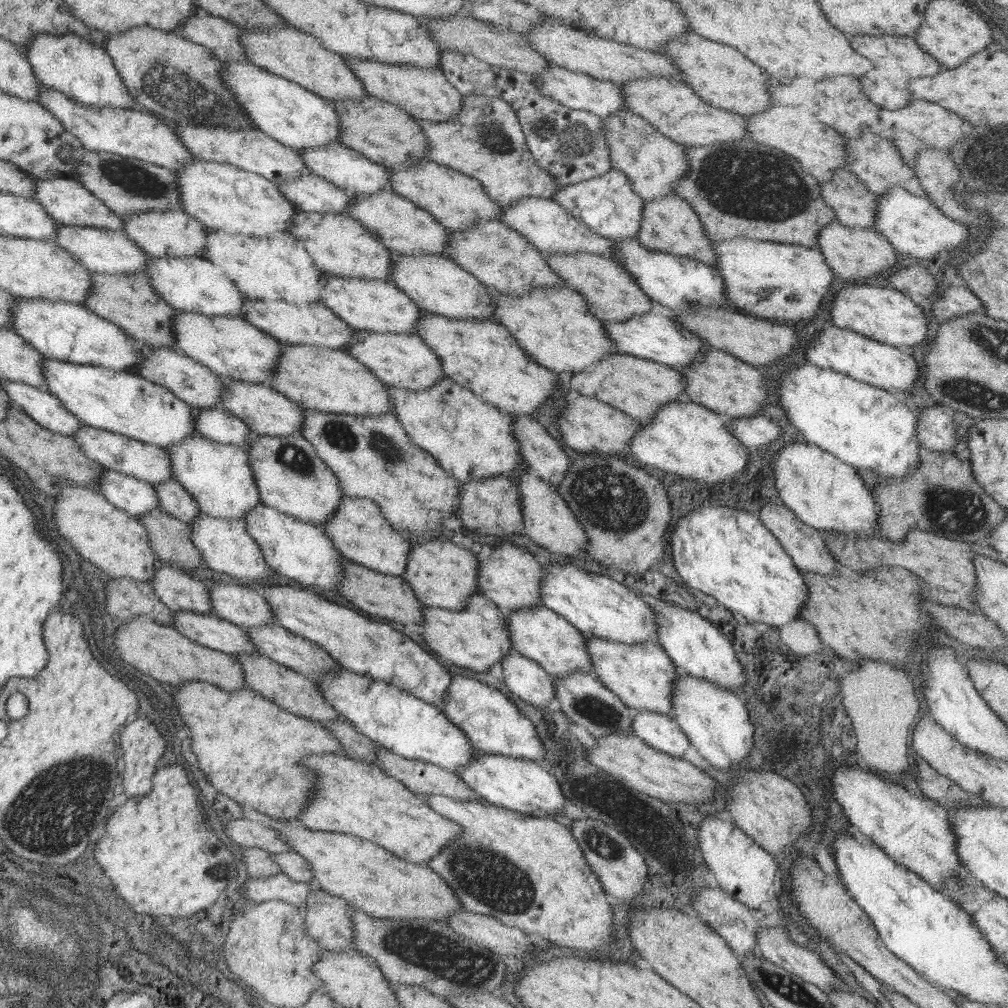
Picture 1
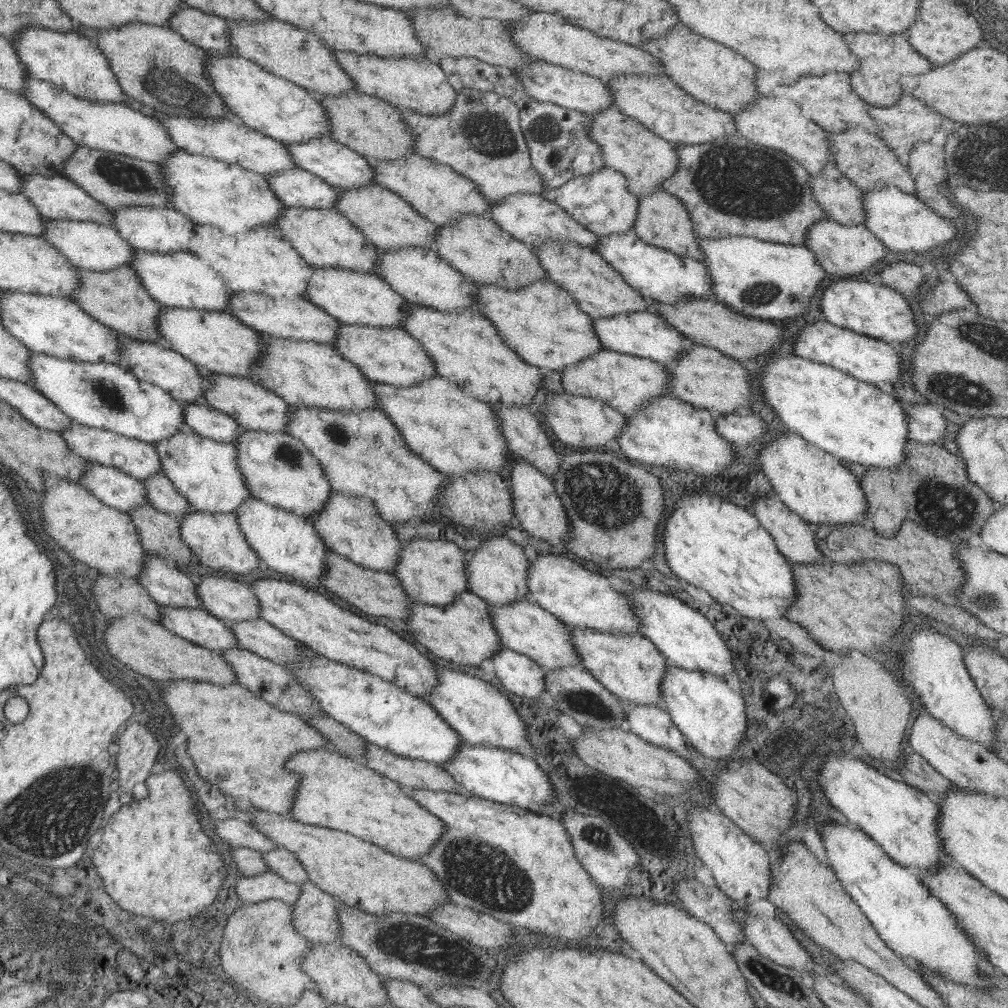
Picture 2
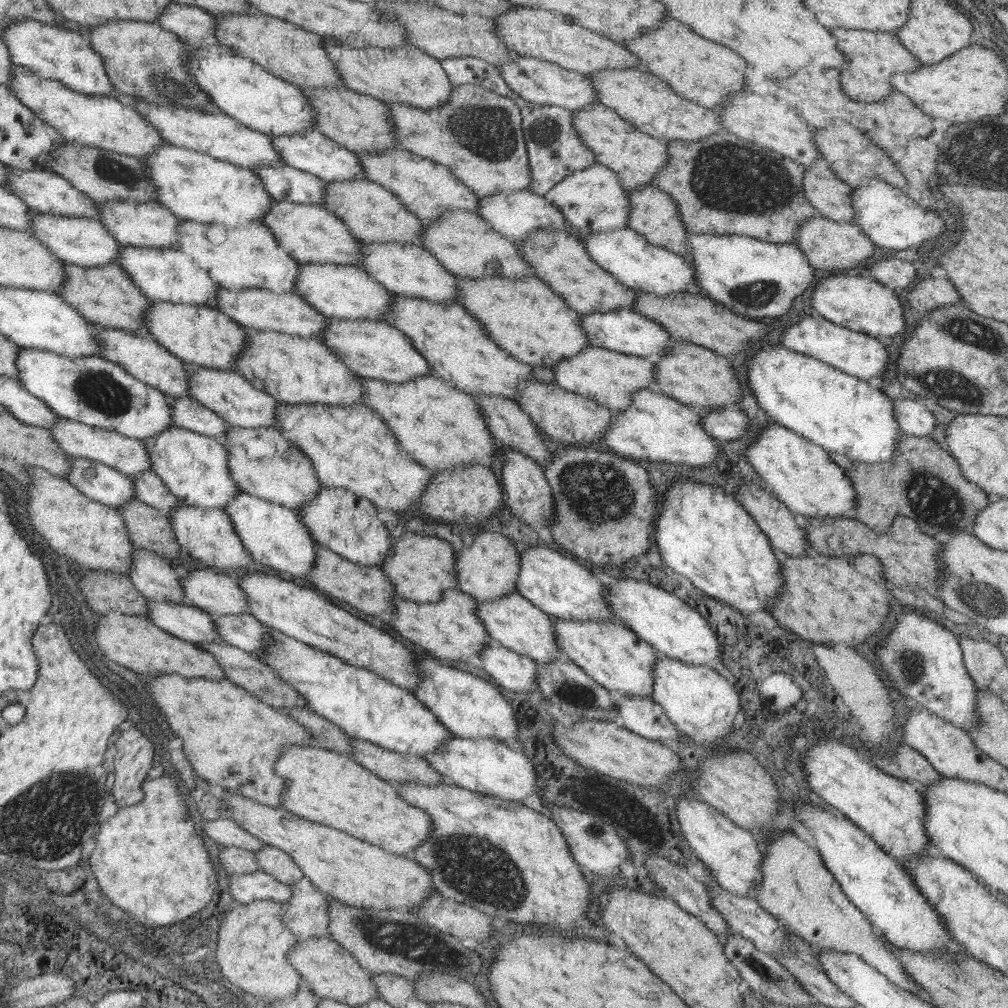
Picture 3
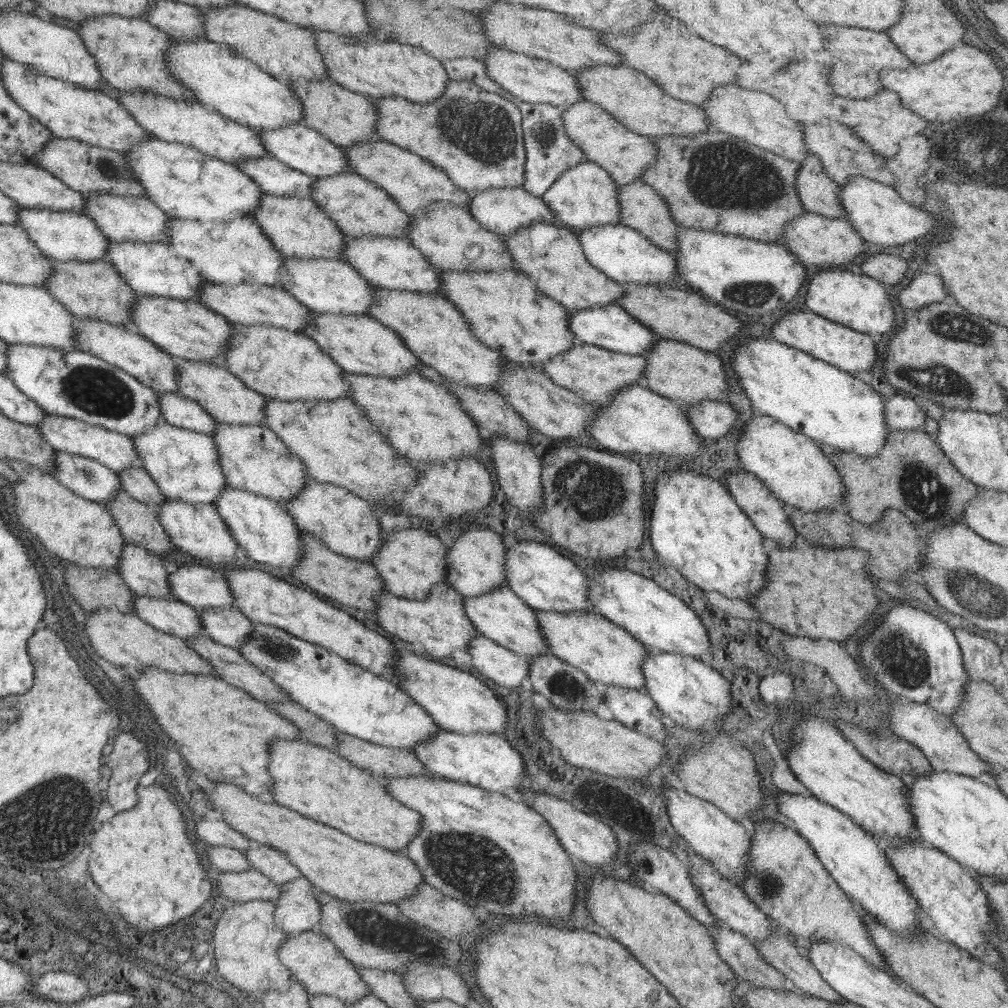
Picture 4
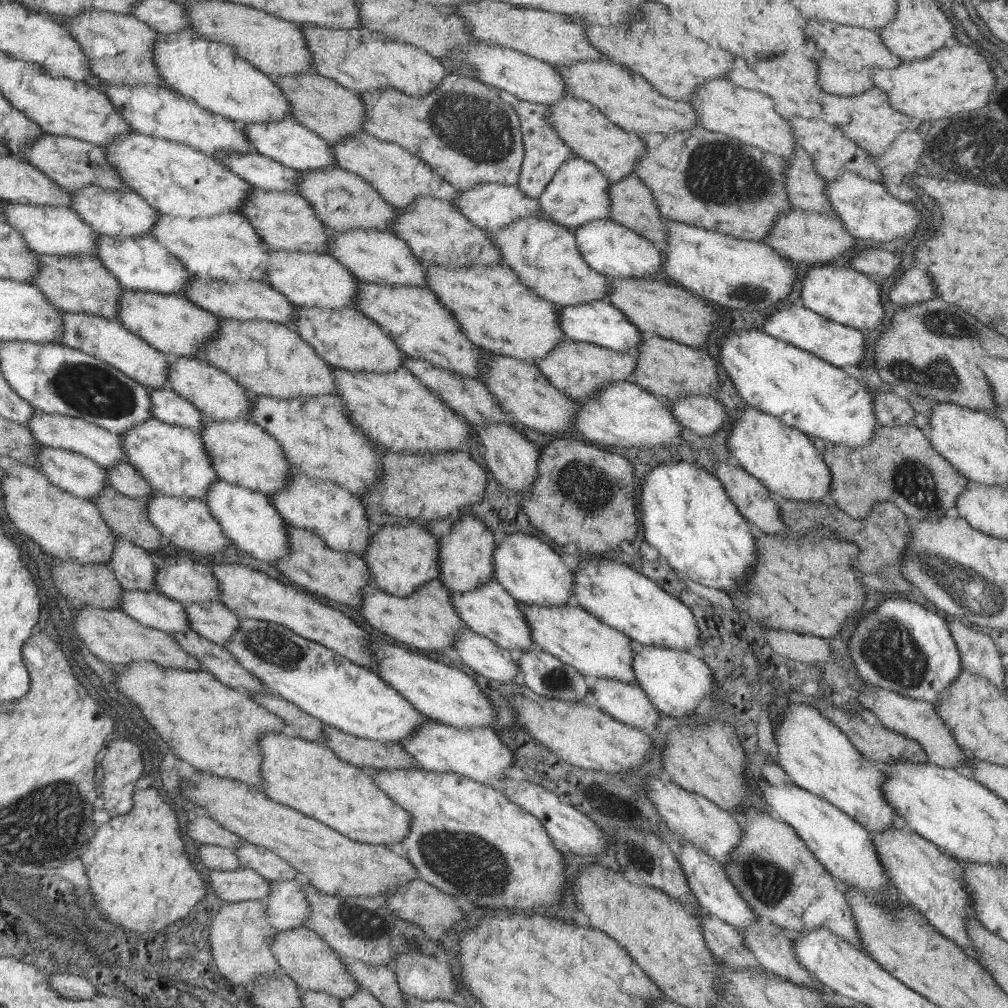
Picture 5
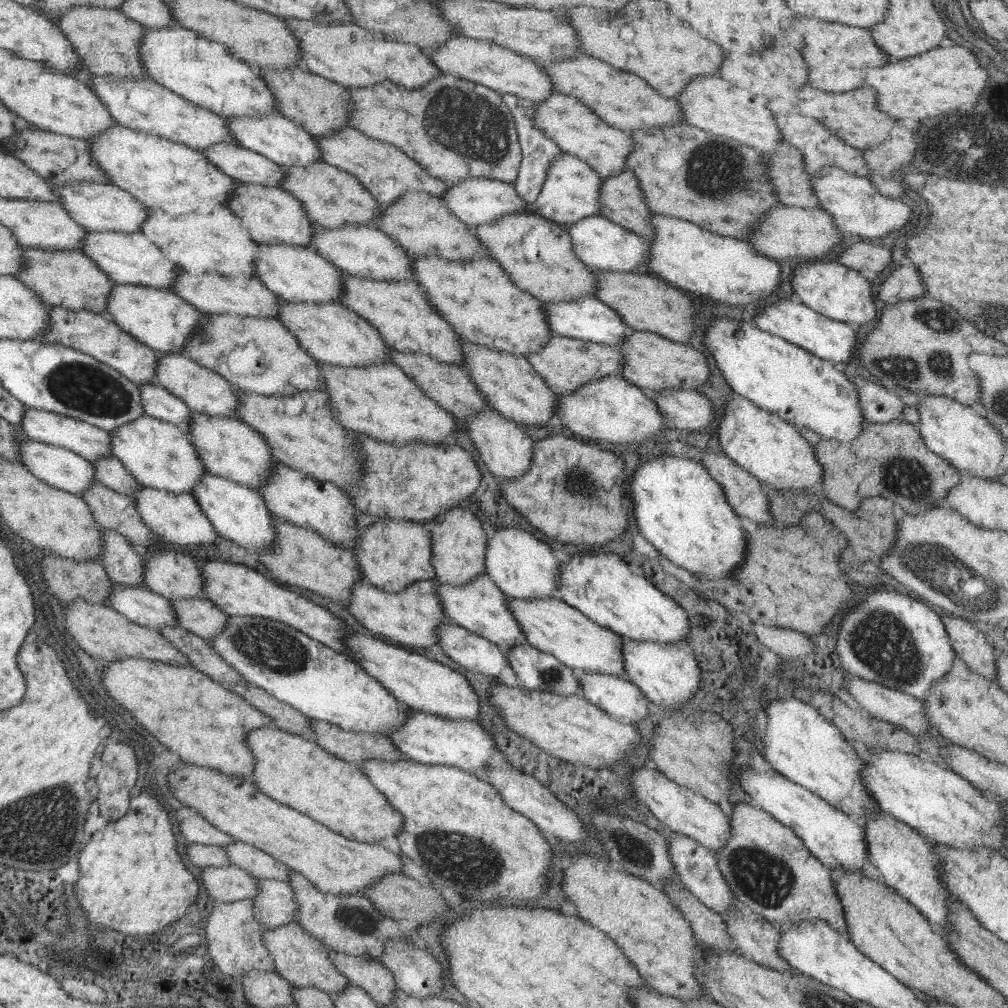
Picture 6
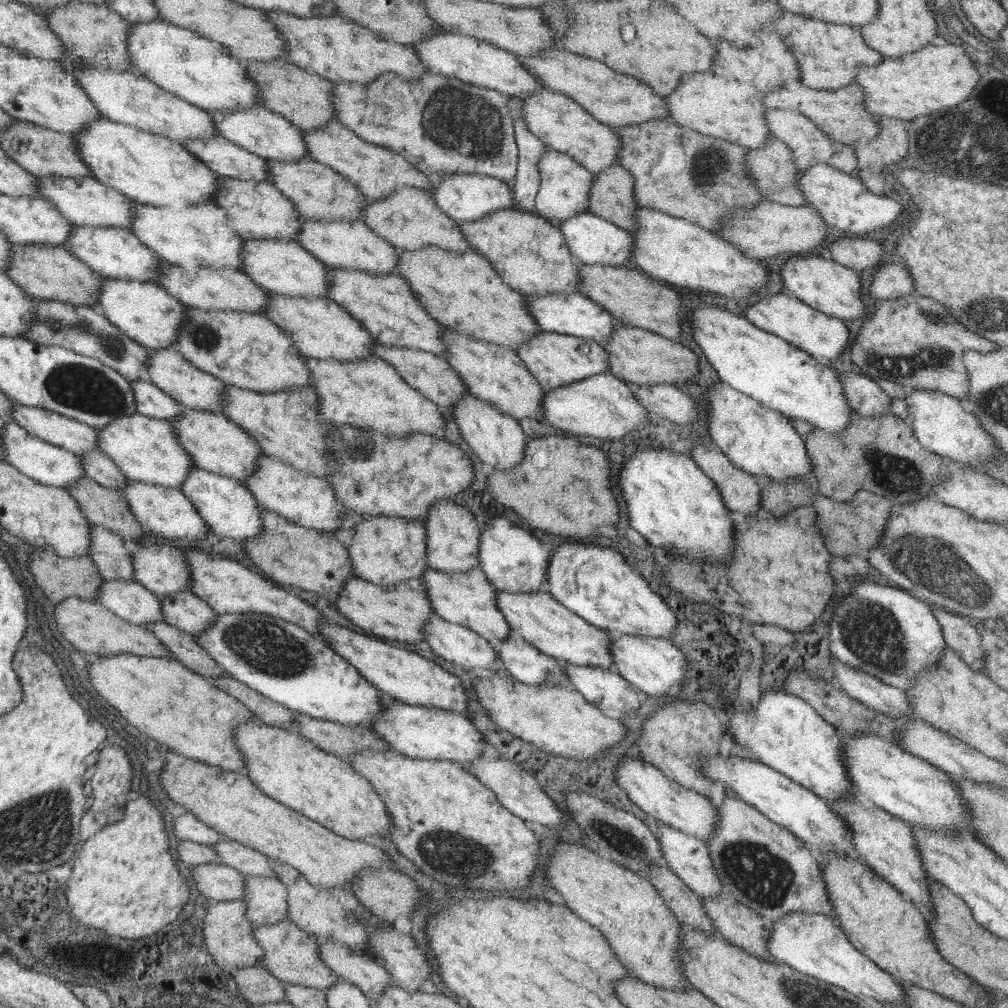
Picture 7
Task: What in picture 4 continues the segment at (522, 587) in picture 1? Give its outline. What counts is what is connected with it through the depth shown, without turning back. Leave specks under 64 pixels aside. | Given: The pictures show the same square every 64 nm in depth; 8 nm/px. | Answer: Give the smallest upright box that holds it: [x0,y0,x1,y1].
[447,523,505,597]

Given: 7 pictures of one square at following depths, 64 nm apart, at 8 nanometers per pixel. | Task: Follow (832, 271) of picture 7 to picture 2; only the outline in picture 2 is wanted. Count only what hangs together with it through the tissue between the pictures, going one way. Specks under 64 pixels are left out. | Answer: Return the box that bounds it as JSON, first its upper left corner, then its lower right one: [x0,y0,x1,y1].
[817,277,918,346]

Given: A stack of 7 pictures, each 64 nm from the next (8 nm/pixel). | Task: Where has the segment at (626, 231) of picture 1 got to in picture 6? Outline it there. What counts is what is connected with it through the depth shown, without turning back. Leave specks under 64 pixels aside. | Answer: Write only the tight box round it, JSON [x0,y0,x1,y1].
[534,153,603,226]

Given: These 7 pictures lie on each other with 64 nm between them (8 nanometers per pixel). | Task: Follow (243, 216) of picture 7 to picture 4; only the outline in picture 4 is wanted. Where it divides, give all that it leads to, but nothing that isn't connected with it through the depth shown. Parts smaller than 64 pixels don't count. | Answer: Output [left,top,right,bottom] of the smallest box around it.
[251,193,346,262]

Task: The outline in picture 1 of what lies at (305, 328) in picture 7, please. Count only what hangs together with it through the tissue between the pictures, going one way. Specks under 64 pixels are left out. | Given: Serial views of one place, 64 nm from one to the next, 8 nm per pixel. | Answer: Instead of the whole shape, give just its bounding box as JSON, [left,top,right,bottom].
[344,330,445,389]

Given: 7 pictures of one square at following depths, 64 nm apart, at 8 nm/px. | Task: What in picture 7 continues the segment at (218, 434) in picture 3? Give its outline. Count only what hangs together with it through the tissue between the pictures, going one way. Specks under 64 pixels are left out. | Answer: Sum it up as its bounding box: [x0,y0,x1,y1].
[130,378,184,422]

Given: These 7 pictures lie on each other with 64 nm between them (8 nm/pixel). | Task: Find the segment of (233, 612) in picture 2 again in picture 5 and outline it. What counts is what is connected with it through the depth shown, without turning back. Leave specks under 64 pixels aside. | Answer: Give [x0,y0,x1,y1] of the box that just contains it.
[153,557,221,604]

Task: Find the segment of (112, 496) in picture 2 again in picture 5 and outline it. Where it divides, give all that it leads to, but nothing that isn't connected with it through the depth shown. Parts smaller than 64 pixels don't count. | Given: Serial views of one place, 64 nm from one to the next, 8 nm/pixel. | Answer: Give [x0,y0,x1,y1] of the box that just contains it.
[36,447,109,500]

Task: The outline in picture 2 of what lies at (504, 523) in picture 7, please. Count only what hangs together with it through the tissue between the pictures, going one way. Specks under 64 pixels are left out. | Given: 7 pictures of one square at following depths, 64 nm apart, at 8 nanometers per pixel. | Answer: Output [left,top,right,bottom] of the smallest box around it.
[527,554,641,633]

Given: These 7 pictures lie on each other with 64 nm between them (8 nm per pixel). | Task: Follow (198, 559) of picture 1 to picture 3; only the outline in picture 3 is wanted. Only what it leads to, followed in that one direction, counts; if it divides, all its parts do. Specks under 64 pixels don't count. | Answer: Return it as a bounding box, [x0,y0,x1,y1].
[117,499,177,556]

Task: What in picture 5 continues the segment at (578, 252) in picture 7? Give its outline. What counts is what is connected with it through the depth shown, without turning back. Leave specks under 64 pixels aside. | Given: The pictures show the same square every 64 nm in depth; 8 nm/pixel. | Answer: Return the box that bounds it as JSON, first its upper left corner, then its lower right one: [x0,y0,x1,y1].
[571,218,666,281]

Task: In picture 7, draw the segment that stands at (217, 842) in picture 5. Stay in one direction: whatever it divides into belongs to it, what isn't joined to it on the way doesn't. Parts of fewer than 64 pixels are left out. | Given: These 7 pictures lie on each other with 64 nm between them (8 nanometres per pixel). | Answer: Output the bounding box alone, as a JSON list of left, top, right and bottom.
[171,812,224,846]

